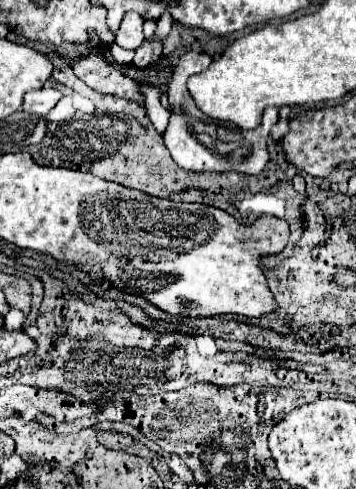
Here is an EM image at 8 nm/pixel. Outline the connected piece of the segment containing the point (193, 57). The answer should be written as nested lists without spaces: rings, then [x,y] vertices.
[[[188,51],[180,57],[178,65],[172,71],[172,79],[170,79],[170,87],[168,87],[168,99],[172,103],[172,115],[170,115],[170,123],[168,129],[164,133],[164,143],[174,159],[174,163],[180,169],[190,171],[238,171],[238,173],[246,173],[246,175],[256,175],[260,173],[266,163],[268,163],[268,151],[266,151],[266,139],[270,135],[272,125],[278,121],[278,109],[268,107],[264,111],[262,123],[252,129],[252,131],[244,131],[244,141],[236,141],[238,145],[234,145],[234,141],[228,143],[202,143],[202,125],[196,123],[196,111],[198,107],[194,105],[194,101],[188,97],[188,87],[186,87],[186,79],[198,71],[204,71],[208,65],[212,63],[212,57],[206,53],[198,53],[198,51]]]

